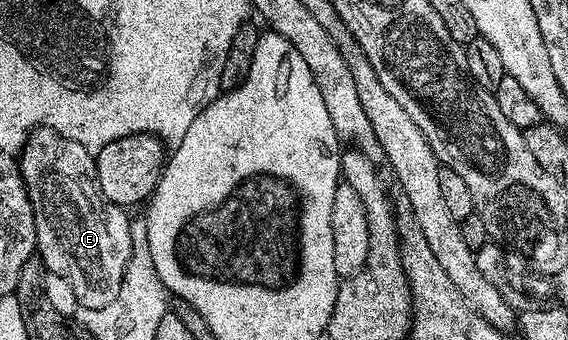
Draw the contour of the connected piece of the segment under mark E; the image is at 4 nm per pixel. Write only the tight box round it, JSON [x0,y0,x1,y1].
[18,126,132,310]

